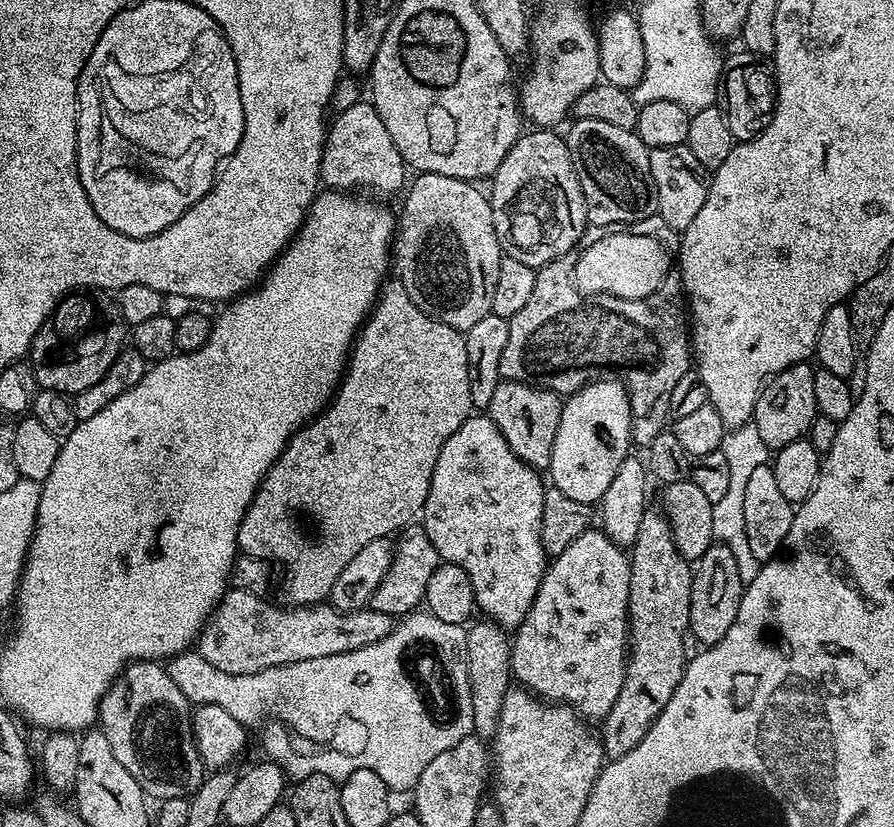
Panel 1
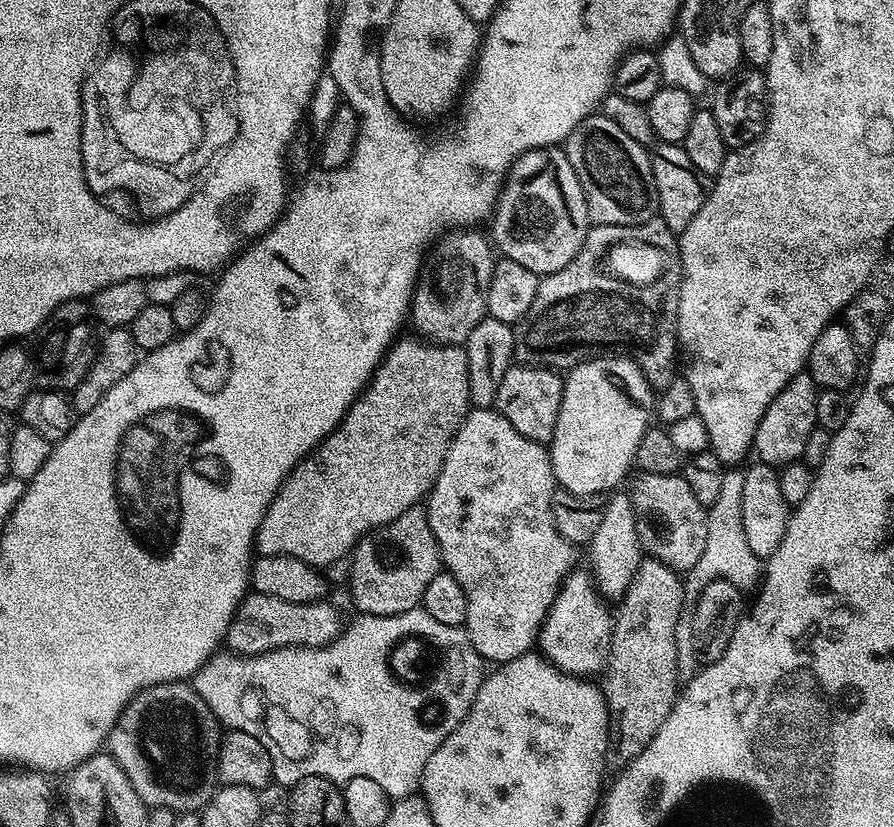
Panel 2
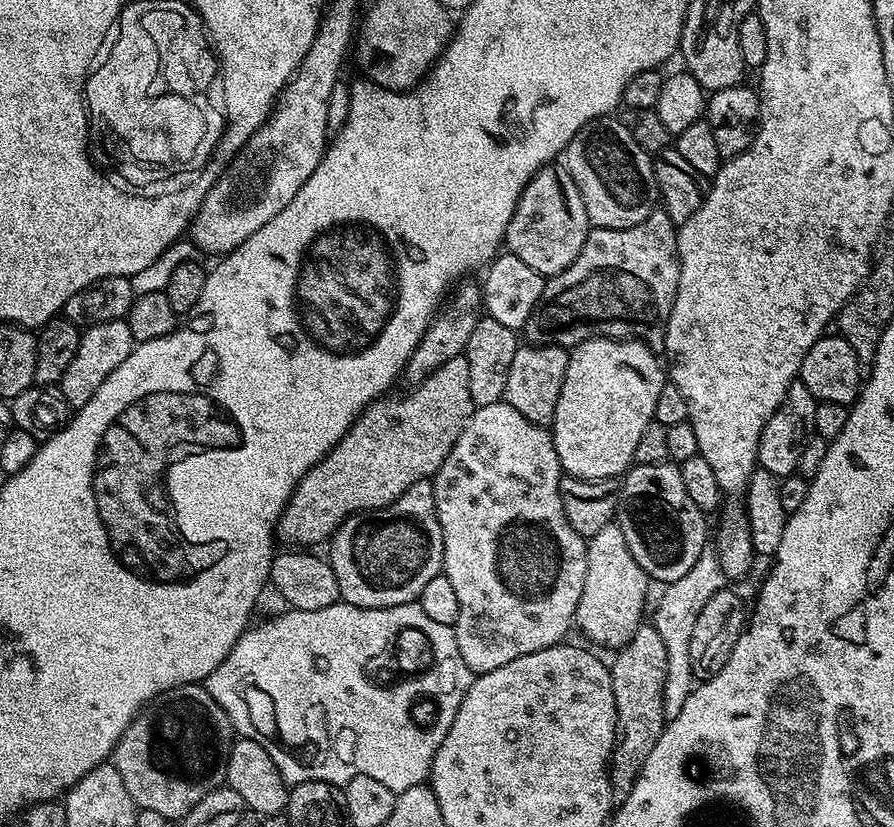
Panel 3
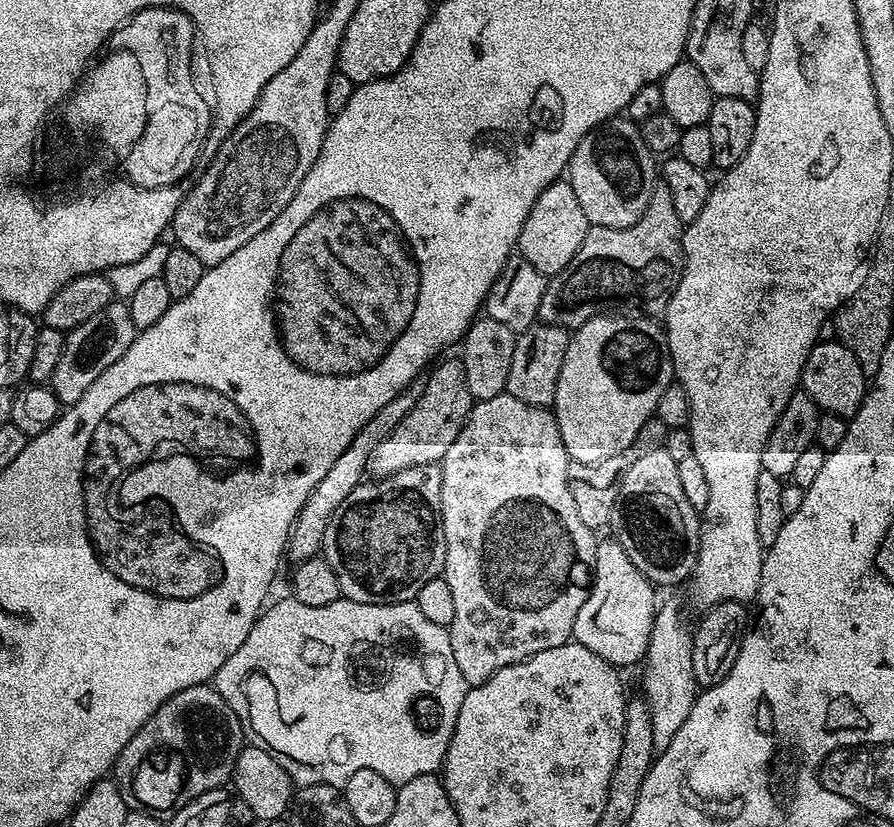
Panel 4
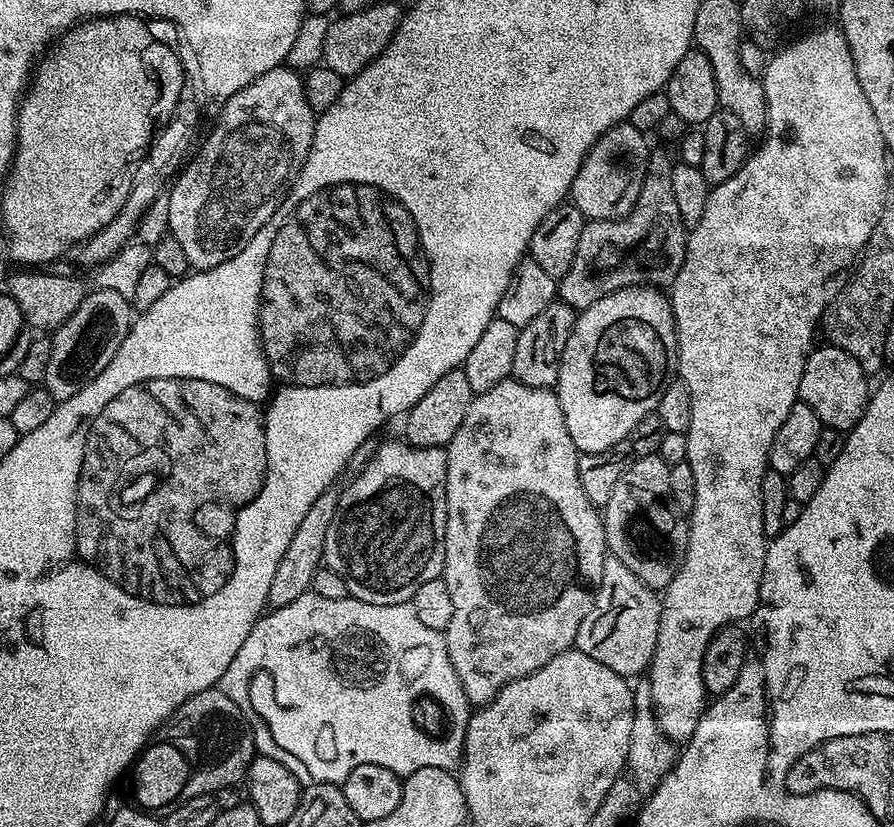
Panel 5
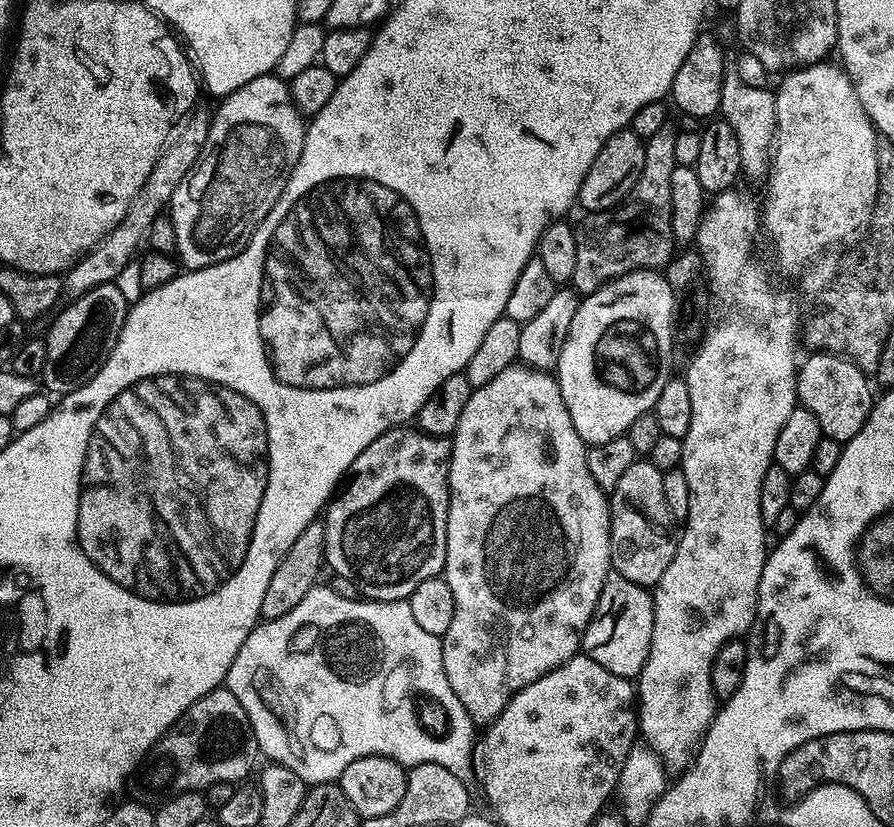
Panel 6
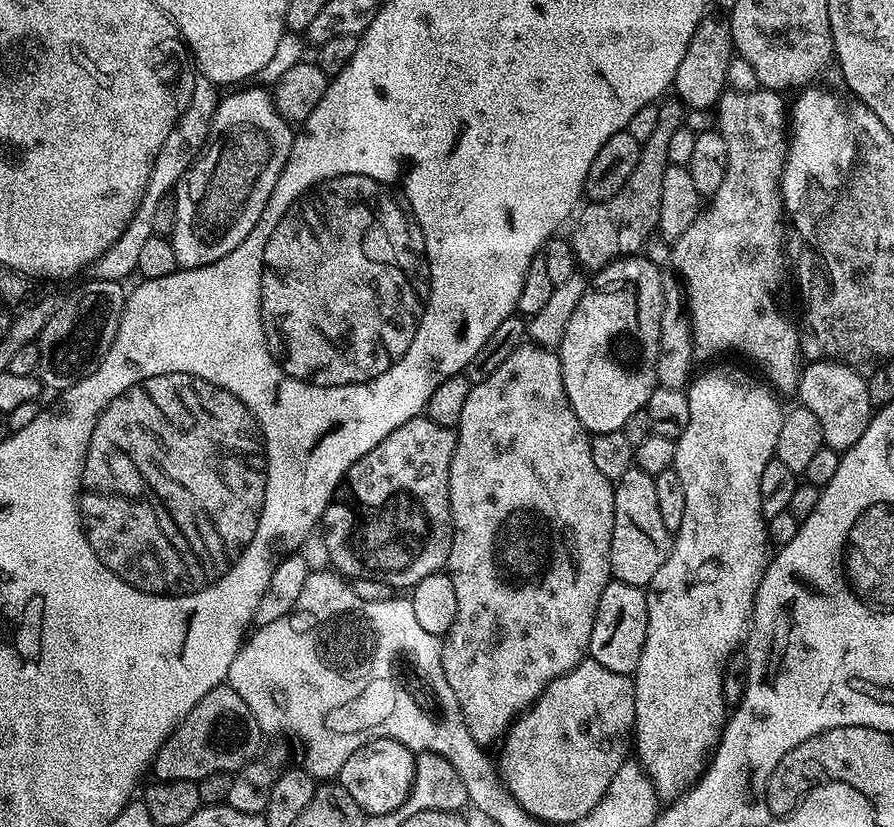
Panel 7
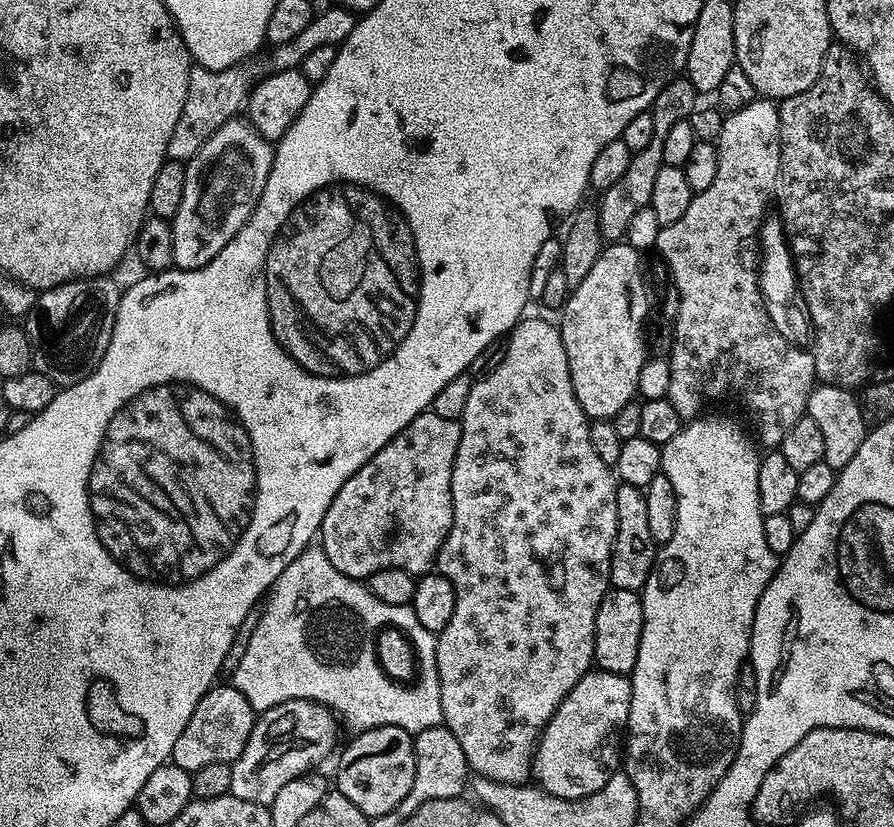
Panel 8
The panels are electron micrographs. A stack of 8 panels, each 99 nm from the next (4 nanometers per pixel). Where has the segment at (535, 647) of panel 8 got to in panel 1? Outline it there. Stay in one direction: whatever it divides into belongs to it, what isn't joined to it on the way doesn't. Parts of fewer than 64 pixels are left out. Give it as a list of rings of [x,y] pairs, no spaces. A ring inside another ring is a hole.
[[[473,414],[450,434],[446,446],[442,446],[422,509],[424,533],[430,542],[434,542],[434,550],[438,550],[441,561],[462,566],[462,570],[470,574],[477,609],[505,630],[520,627],[544,577],[546,553],[542,546],[542,506],[546,484],[540,481],[540,476],[537,469],[522,462],[522,458],[510,450],[491,416]]]

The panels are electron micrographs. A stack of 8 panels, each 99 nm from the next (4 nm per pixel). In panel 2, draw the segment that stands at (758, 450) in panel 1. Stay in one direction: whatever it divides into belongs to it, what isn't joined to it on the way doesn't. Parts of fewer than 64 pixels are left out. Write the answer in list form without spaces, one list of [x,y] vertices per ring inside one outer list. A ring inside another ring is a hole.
[[[740,470],[725,471],[722,478],[722,491],[718,498],[707,509],[708,525],[706,526],[706,550],[698,558],[692,569],[691,579],[700,580],[701,585],[712,580],[724,580],[739,586],[741,589],[755,589],[762,580],[762,560],[750,550],[746,542],[746,530],[742,526],[742,482],[744,473]],[[737,471],[737,472],[736,472]]]

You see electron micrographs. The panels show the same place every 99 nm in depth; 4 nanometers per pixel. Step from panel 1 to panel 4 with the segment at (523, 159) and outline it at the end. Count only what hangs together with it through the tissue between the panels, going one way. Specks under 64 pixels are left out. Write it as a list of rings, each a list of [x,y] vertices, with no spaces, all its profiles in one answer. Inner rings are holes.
[[[567,179],[554,181],[538,196],[538,202],[530,210],[526,222],[522,226],[522,234],[518,245],[519,255],[523,256],[534,270],[538,270],[545,278],[556,276],[578,254],[582,242],[586,238],[590,225],[586,214],[582,214],[582,205],[568,185]]]

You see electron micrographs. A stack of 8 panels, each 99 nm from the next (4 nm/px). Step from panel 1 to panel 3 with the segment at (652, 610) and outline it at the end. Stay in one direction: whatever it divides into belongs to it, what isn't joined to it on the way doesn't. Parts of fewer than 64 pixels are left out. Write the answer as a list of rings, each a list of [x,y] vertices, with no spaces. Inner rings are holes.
[[[652,622],[641,623],[638,630],[634,630],[634,638],[628,643],[624,644],[615,653],[616,656],[610,660],[610,667],[612,669],[612,685],[614,686],[614,706],[616,707],[616,741],[612,747],[612,758],[608,770],[608,781],[612,784],[612,799],[616,802],[623,802],[630,794],[630,790],[634,790],[634,782],[638,778],[638,774],[642,770],[642,766],[646,762],[646,758],[650,754],[650,750],[654,750],[654,742],[658,742],[658,738],[662,738],[664,733],[664,726],[666,717],[664,714],[664,679],[666,678],[666,646],[662,643],[662,634],[658,634],[658,630]]]

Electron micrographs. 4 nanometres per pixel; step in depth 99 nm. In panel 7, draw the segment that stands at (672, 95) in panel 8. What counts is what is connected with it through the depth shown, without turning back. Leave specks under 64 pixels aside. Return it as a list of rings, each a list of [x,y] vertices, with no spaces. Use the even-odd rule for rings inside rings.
[[[661,99],[654,134],[650,134],[650,138],[641,143],[638,166],[634,166],[634,174],[630,174],[626,186],[622,186],[622,190],[618,190],[614,198],[606,198],[606,202],[588,202],[579,209],[575,217],[576,225],[575,220],[571,225],[570,243],[581,269],[599,270],[626,256],[635,256],[643,249],[647,238],[656,232],[658,210],[662,206],[662,174],[666,174],[669,166],[666,150],[670,146],[674,130],[685,127],[684,115],[686,109],[679,100]]]

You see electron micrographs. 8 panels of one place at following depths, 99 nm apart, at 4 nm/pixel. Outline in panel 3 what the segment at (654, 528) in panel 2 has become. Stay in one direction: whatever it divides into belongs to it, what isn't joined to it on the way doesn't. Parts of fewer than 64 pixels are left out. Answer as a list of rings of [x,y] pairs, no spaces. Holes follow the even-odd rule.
[[[672,462],[642,465],[633,463],[624,473],[620,486],[620,507],[618,509],[618,523],[622,535],[626,538],[626,546],[630,546],[630,554],[634,554],[634,562],[642,566],[642,570],[653,581],[660,580],[661,585],[674,582],[687,574],[698,562],[698,558],[706,550],[704,544],[708,540],[708,524],[706,514],[694,506],[690,494],[686,494],[686,485],[682,483],[679,467]]]

